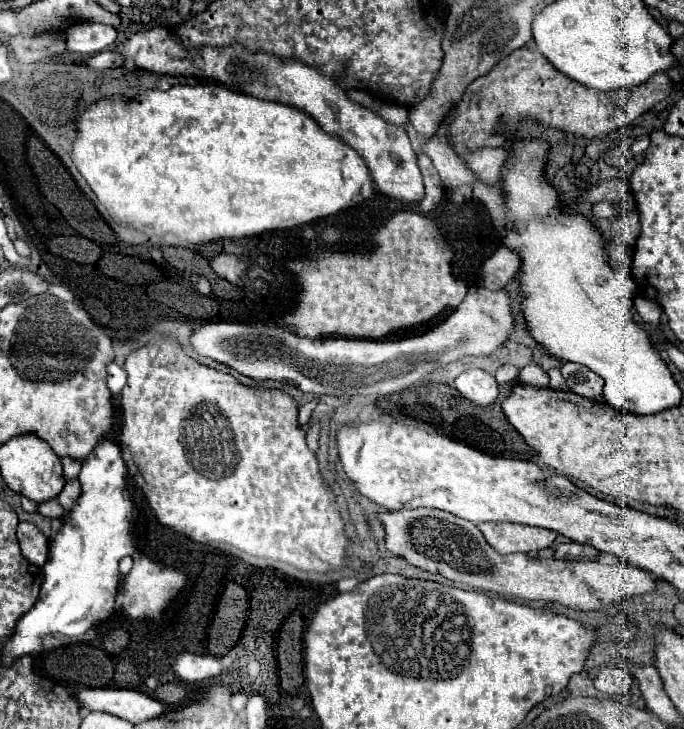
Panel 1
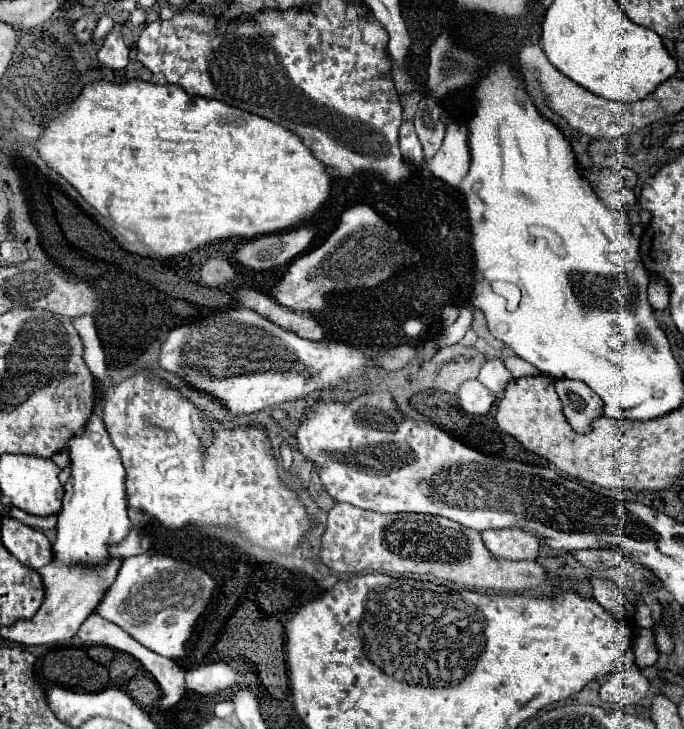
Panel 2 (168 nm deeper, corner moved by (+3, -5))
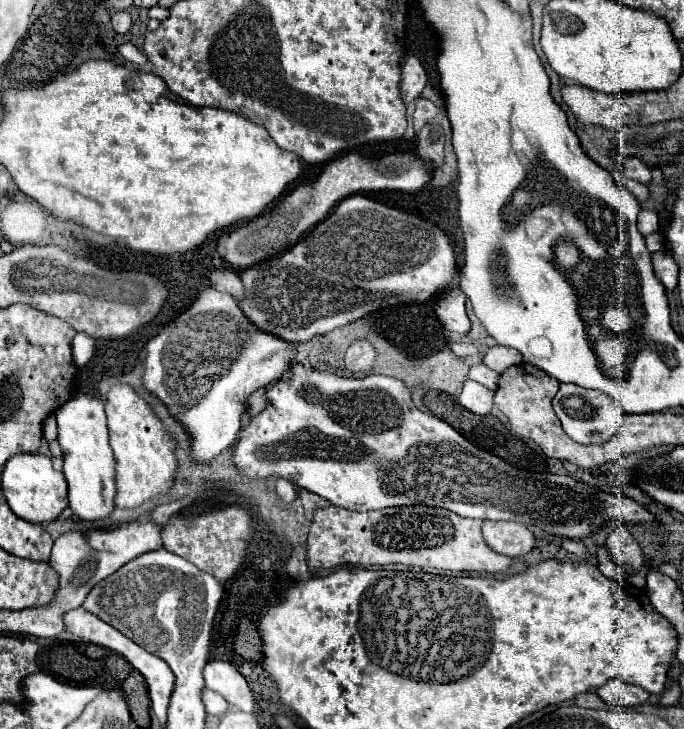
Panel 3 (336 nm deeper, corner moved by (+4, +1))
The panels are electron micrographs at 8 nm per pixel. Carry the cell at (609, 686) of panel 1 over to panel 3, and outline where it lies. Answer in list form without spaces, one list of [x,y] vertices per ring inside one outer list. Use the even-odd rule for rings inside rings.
[[[610,679],[596,693],[608,705],[614,705],[614,707],[632,707],[632,705],[640,705],[648,699],[648,691],[644,691],[642,687],[624,683],[622,679]]]

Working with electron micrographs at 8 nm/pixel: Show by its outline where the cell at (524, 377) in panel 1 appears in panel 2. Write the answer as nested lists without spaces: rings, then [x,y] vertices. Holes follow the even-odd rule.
[[[505,357],[503,365],[509,369],[509,373],[517,379],[517,377],[529,377],[529,375],[539,375],[537,369],[533,369],[533,365],[529,365],[527,361],[523,361],[521,357]]]

